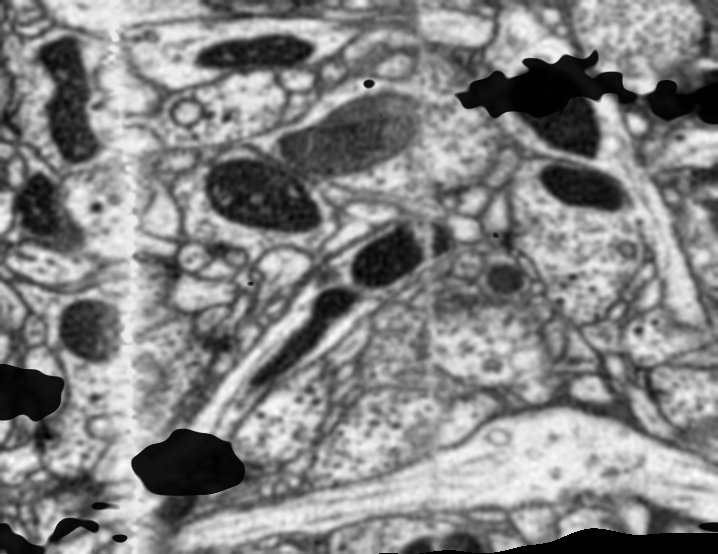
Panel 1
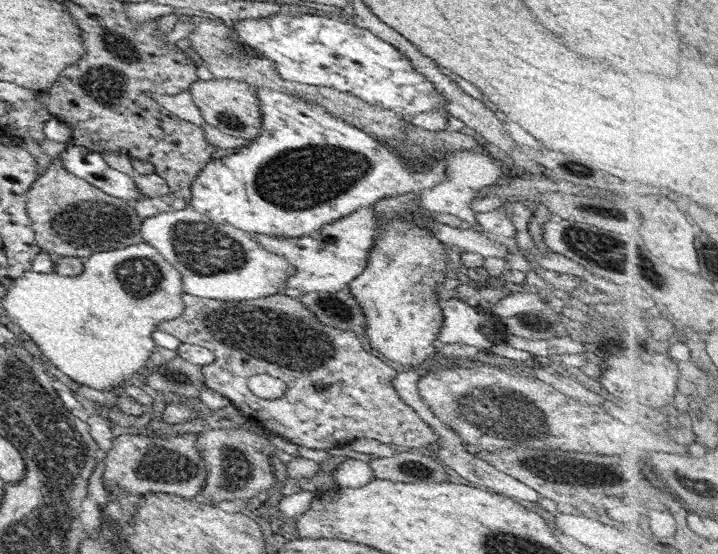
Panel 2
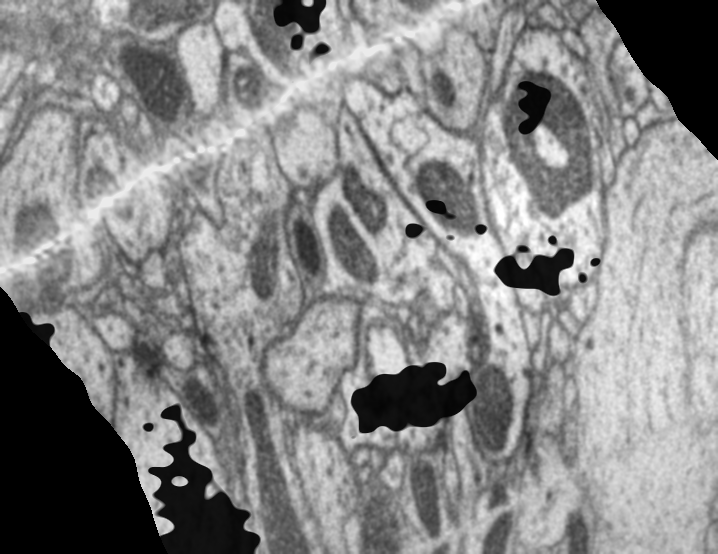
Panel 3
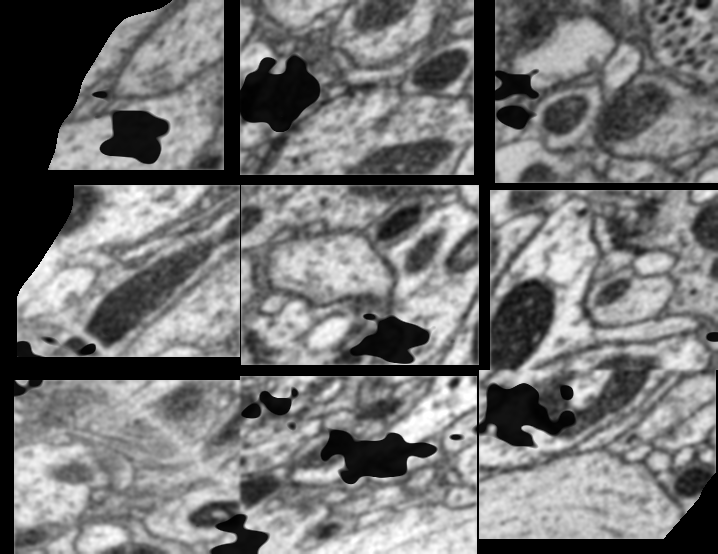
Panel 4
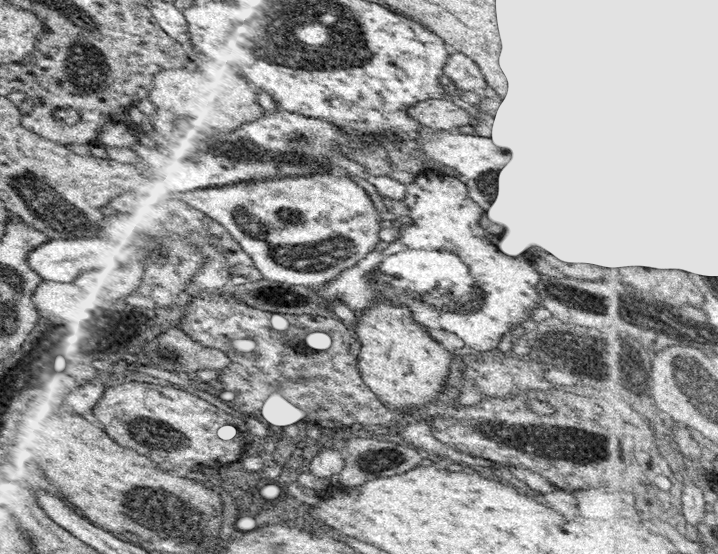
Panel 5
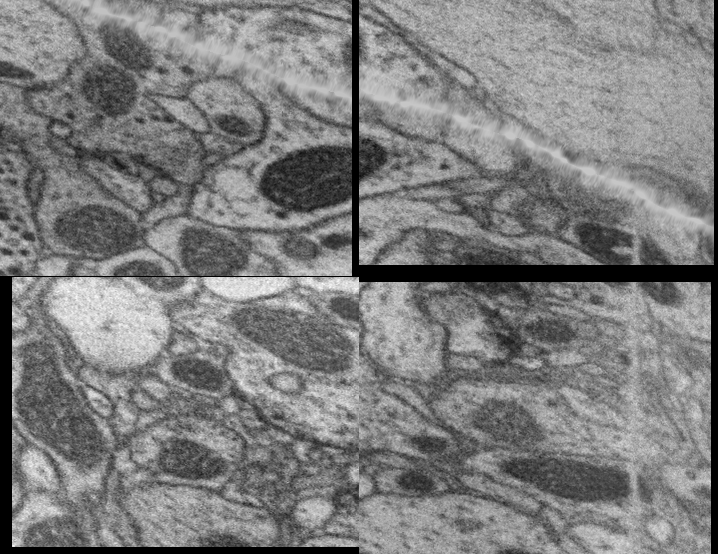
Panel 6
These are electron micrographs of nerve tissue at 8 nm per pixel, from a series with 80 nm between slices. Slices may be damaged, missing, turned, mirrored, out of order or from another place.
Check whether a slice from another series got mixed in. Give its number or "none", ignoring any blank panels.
1

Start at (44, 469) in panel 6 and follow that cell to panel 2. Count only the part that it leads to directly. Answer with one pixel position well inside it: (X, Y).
(6, 463)

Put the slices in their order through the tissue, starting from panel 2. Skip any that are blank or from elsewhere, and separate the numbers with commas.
2, 6, 4, 3, 5

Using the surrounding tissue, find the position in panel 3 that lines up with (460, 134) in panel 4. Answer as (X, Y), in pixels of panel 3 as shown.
(264, 163)

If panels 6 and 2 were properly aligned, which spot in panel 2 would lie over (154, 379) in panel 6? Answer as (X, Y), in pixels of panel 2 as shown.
(134, 383)

